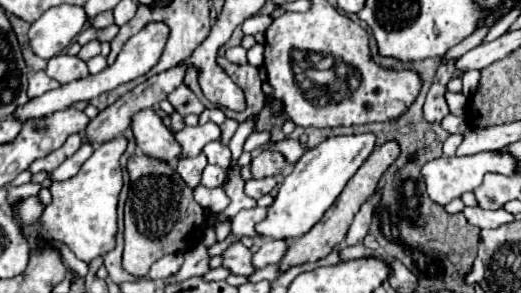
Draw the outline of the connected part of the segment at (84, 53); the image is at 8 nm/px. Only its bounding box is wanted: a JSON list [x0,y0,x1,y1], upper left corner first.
[79,40,101,62]

